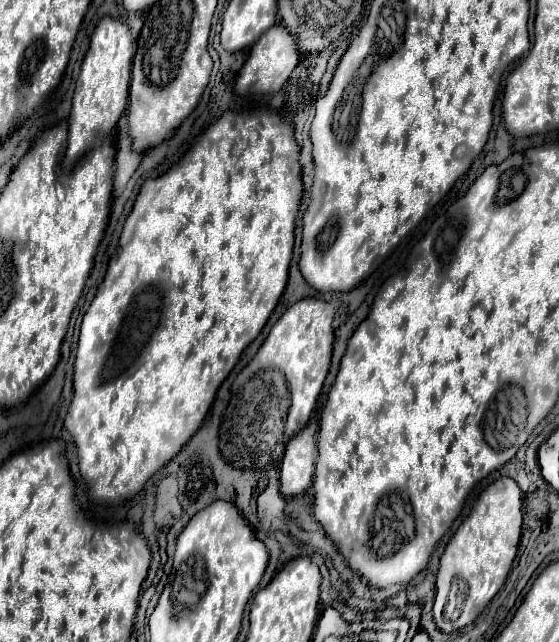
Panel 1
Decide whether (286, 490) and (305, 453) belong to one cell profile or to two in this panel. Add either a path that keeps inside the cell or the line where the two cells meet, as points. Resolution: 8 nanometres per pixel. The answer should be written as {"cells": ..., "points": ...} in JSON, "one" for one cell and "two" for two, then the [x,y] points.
{"cells":"one","points":[[300,469]]}

